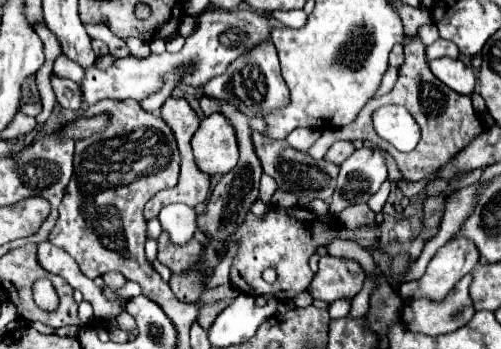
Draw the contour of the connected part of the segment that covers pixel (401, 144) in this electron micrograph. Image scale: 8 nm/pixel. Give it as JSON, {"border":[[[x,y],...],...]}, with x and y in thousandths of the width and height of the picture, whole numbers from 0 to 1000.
{"border":[[[778,301],[754,309],[743,327],[747,372],[758,395],[778,407],[798,436],[818,436],[830,424],[838,395],[838,367],[822,327],[804,304]]]}

